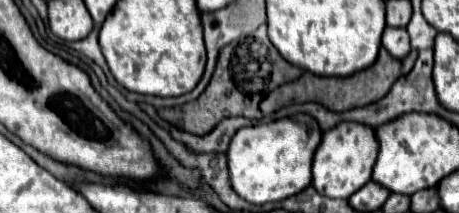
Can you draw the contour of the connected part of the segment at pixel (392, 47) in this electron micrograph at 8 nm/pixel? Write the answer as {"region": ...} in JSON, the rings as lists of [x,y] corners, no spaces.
{"region":[[[386,27],[384,35],[382,35],[382,45],[384,45],[384,49],[388,49],[388,53],[394,59],[400,59],[400,61],[410,53],[410,43],[408,43],[406,29],[390,29],[390,27]]]}

